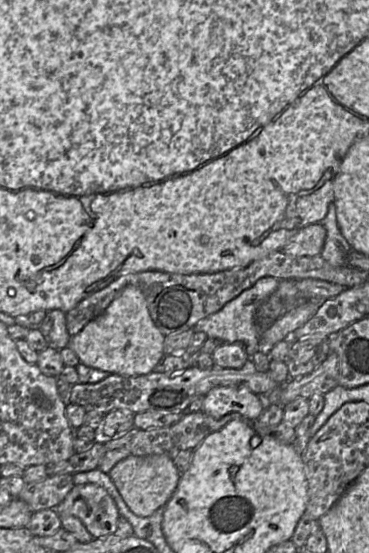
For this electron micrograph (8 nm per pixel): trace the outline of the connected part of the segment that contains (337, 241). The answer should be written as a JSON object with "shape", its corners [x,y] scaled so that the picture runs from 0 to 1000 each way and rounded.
{"shape":[[[902,365],[892,369],[889,383],[867,403],[886,420],[881,441],[867,461],[902,483],[943,479],[943,461],[957,450],[924,423],[913,403],[911,373]]]}

